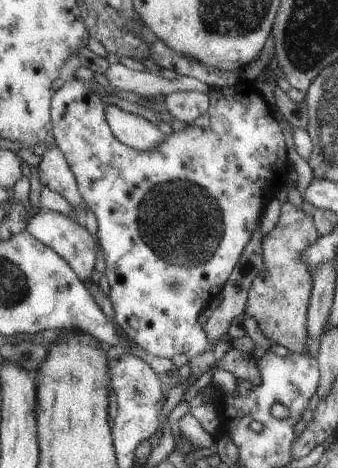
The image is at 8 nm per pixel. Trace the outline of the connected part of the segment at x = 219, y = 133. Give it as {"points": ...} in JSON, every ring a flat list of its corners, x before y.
{"points":[[73,77,65,81,63,85,55,91,53,101,51,101,51,122,54,122,54,144,63,154,65,162,69,165,75,177,79,194,84,199,87,210,91,211,96,218,97,232,100,250,105,255,105,269,103,274,109,284,109,295,114,319,119,329,121,329,128,340,135,342,147,354,154,357,170,358,173,354,185,354,188,359,197,356,205,350,209,350,215,342,205,337,201,326,197,324,197,314,210,306,211,298,220,292,225,284,227,277,238,264,242,250,253,237,257,228,257,218,261,214,261,208,265,202,279,196,283,189,288,185,285,176,288,176,289,162,285,156,285,144,281,136,279,124,273,120,271,110,267,108,267,103,263,100,260,92,255,88,253,82,241,79,237,85,230,87,210,87,208,96,209,126,202,130,198,126,187,124,183,130,172,131,164,135,162,141,154,149,140,151,132,149,122,142,119,142,113,135,110,125,106,122,105,105,99,98,89,92,83,86,81,80]]}

